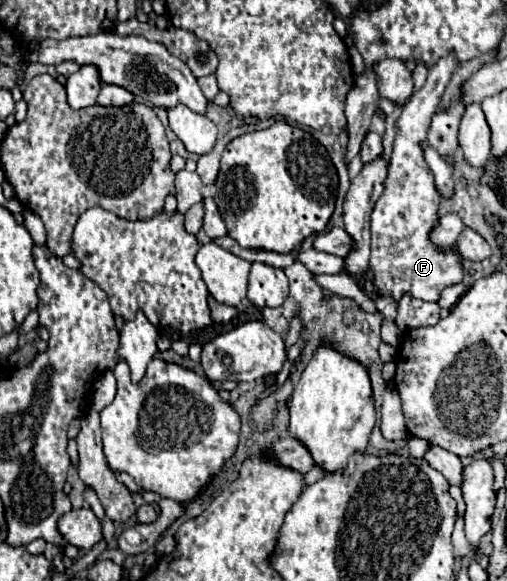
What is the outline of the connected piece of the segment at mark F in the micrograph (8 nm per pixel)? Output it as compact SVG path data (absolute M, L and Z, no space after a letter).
M448 55L444 59L440 59L430 71L428 71L428 81L426 85L414 93L410 97L410 101L404 105L402 115L398 119L398 135L394 141L394 151L392 151L392 161L388 167L388 179L386 179L386 189L382 193L382 197L378 199L374 211L372 211L372 253L370 253L370 267L374 271L374 283L378 287L380 295L392 295L396 301L400 301L400 297L404 293L410 293L412 297L418 297L422 301L438 301L440 293L444 287L448 285L456 285L462 281L464 277L464 269L460 263L460 255L456 251L456 247L448 249L448 251L440 251L438 247L434 247L430 243L430 231L438 221L438 191L436 191L436 183L434 183L434 175L428 169L424 157L422 157L422 147L420 141L426 139L426 131L430 125L432 115L438 111L438 103L440 97L450 81L450 75L456 71L458 61L454 59L454 55Z

